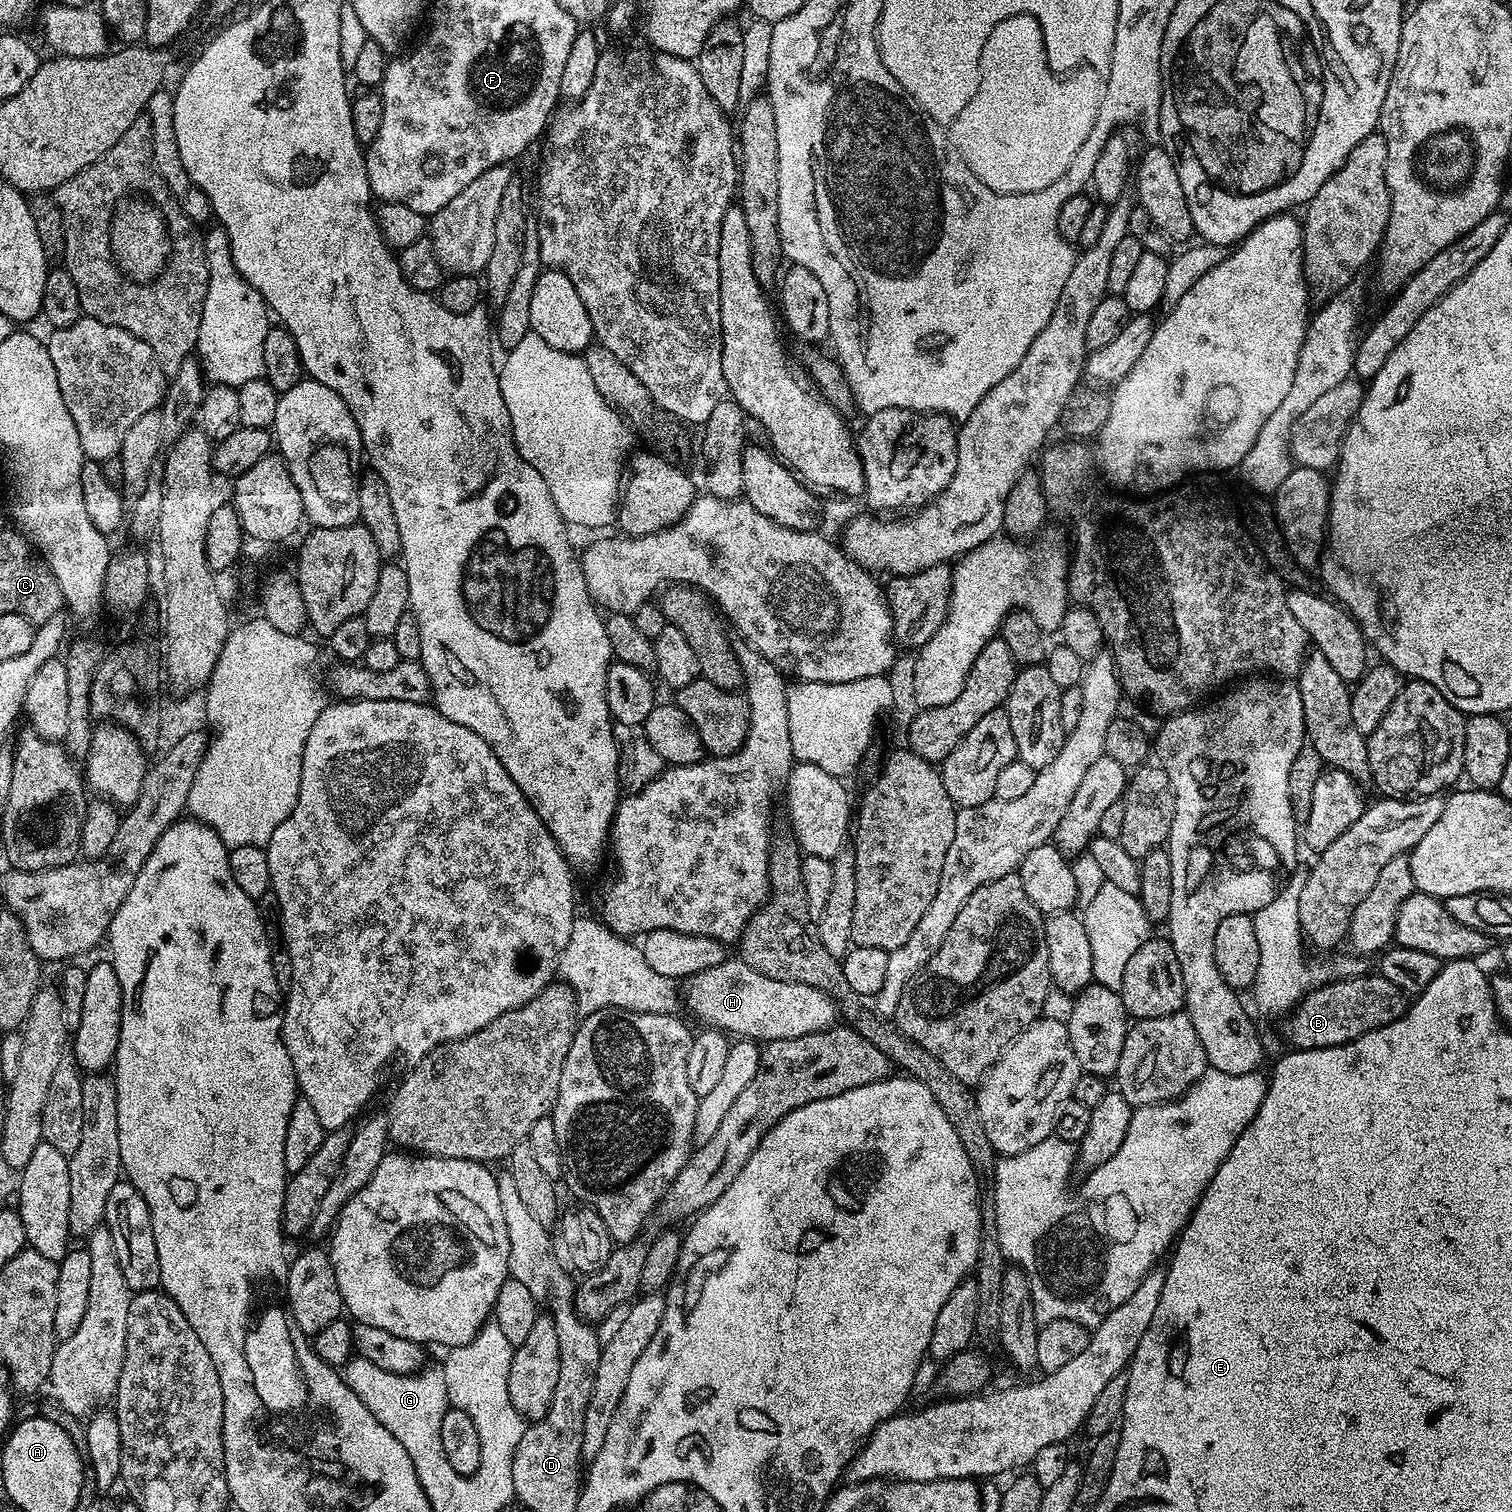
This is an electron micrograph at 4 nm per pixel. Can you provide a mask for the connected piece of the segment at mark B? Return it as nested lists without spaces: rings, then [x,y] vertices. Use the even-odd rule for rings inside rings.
[[[1352,974],[1347,977],[1349,980],[1336,980],[1333,984],[1324,982],[1313,988],[1311,992],[1307,992],[1287,1017],[1287,1020],[1289,1019],[1288,1040],[1292,1043],[1289,1045],[1296,1050],[1338,1046],[1366,1034],[1370,1030],[1378,1030],[1382,1026],[1402,1018],[1408,1010],[1409,997],[1402,990],[1398,990],[1398,986],[1394,986],[1394,982],[1390,982],[1385,976],[1368,975]]]

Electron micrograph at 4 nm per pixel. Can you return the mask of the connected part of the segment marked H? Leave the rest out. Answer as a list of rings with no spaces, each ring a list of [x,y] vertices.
[[[727,958],[720,965],[691,977],[686,985],[688,989],[684,994],[682,992],[682,998],[684,996],[689,1010],[704,1023],[701,1025],[711,1026],[736,1038],[747,1038],[757,1042],[802,1038],[802,1034],[814,1034],[833,1027],[838,1020],[835,1001],[822,990],[794,982],[776,981],[752,969],[739,958]]]

